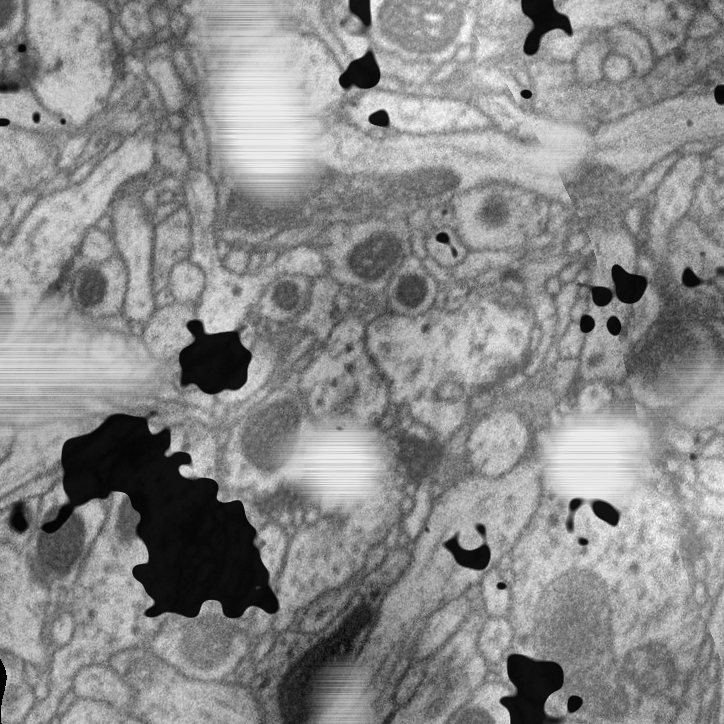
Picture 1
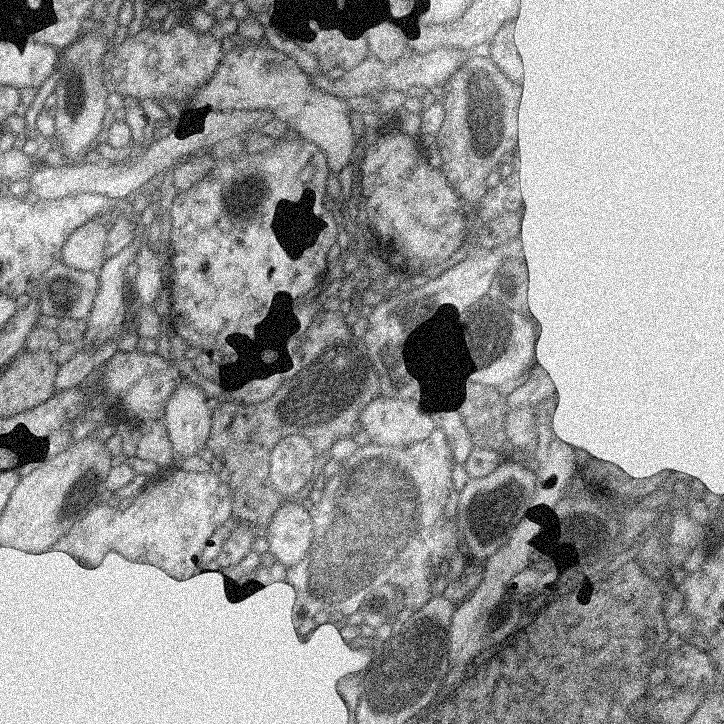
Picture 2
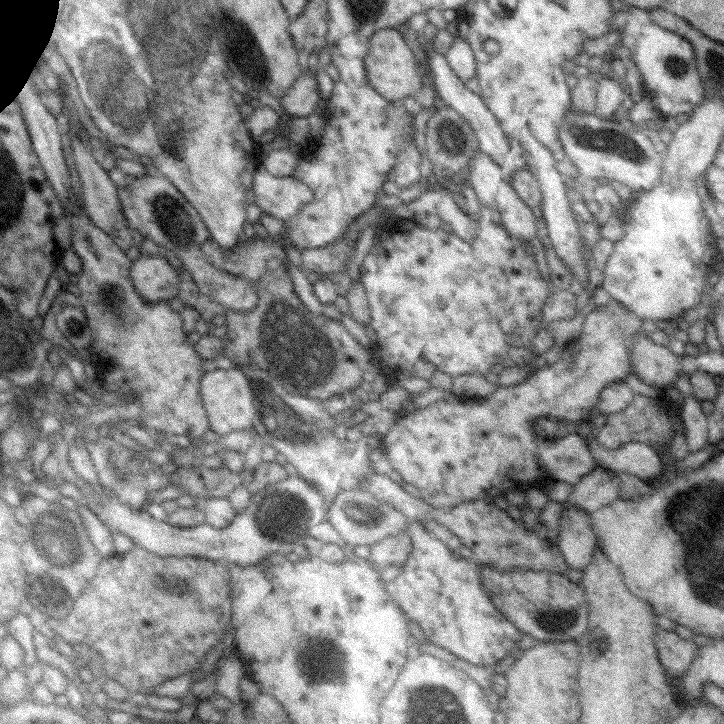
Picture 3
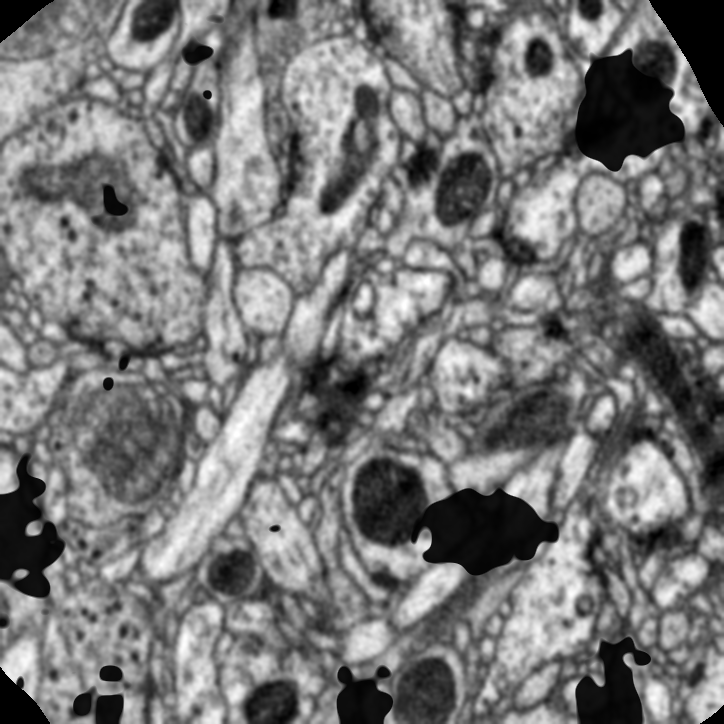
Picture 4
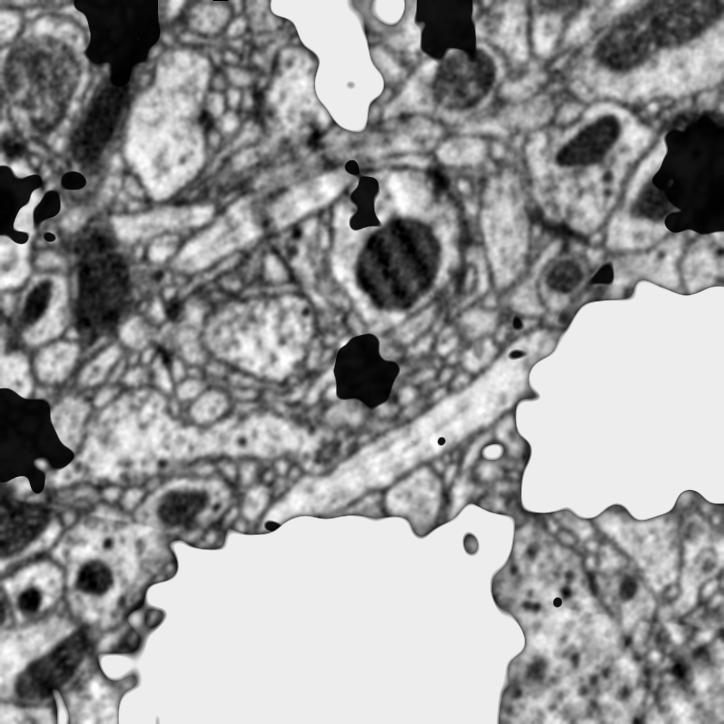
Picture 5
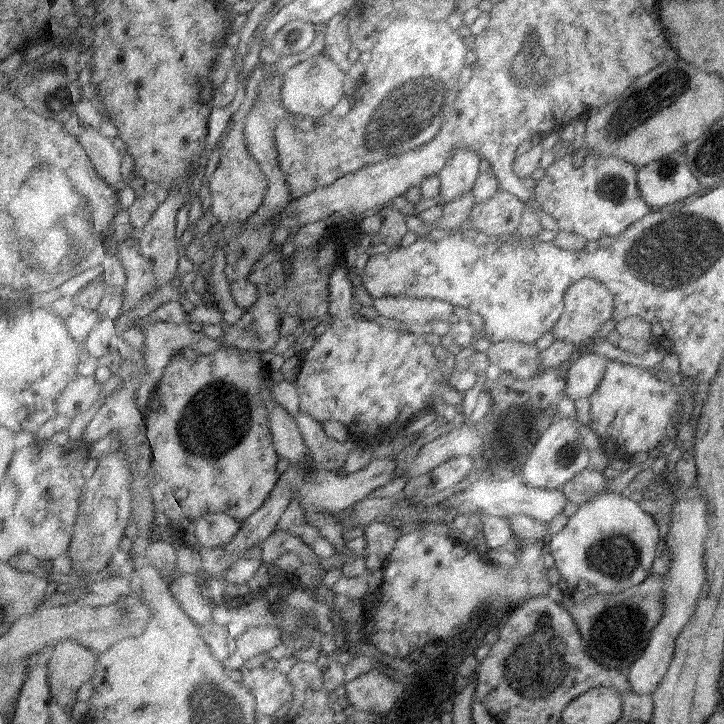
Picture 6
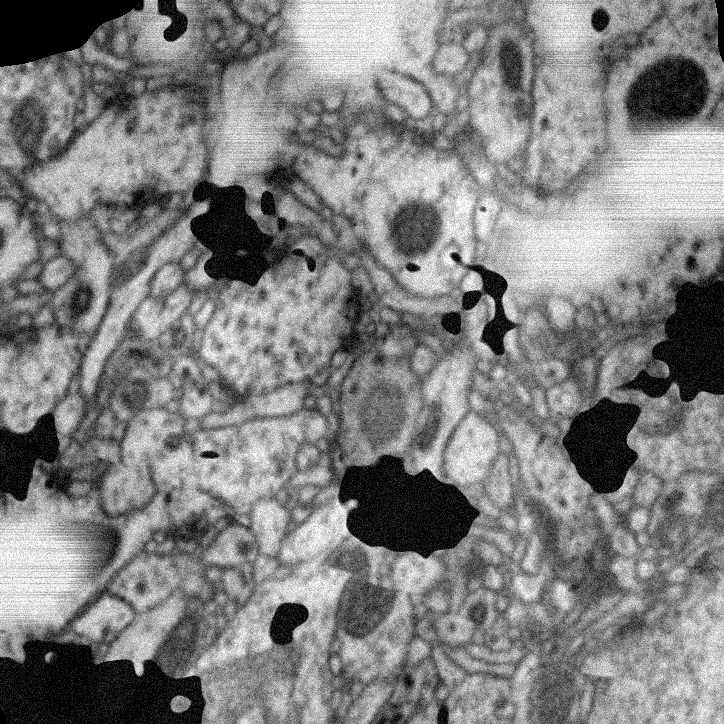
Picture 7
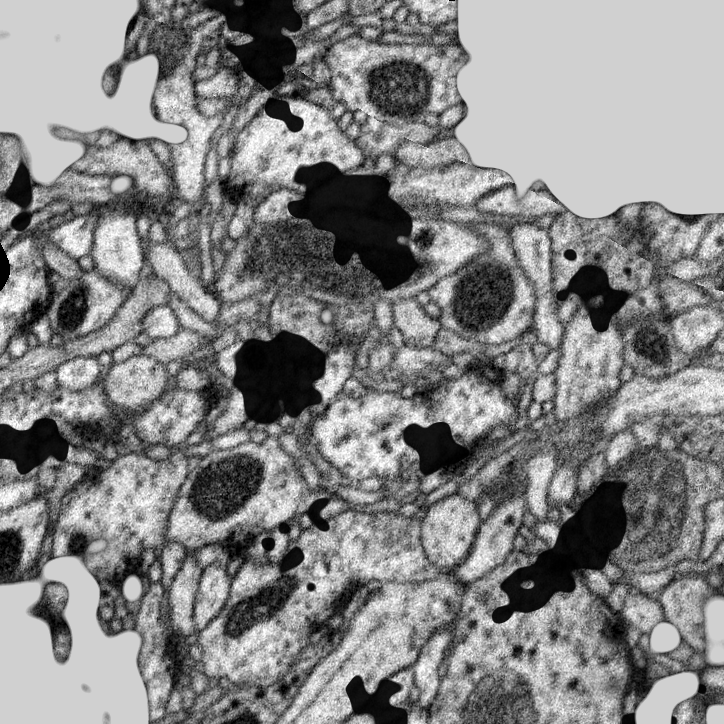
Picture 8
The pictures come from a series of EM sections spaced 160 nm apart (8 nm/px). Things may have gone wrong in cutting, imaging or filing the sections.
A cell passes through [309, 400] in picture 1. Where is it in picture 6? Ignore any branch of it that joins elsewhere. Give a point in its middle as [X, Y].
[373, 378]

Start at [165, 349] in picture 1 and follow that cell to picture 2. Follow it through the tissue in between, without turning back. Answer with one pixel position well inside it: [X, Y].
[29, 381]

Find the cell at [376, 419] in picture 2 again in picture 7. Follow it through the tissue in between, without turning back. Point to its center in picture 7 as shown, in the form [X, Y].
[474, 448]

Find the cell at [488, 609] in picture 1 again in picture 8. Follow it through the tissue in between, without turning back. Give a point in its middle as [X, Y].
[426, 670]

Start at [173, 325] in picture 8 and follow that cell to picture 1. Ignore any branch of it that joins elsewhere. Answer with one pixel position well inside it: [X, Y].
[186, 282]

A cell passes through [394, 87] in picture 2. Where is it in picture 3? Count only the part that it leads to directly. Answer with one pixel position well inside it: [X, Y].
[575, 539]

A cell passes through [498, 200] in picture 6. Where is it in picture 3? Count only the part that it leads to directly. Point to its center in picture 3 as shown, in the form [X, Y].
[300, 100]

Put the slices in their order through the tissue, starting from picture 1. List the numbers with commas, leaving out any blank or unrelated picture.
1, 8, 4, 5, 6, 7, 3, 2

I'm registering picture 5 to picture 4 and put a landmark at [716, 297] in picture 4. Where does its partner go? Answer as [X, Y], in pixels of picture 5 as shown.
[15, 288]

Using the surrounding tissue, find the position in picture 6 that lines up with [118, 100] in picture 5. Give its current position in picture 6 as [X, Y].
[462, 625]

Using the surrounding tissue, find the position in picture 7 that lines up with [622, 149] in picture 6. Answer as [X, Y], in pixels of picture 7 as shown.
[155, 641]

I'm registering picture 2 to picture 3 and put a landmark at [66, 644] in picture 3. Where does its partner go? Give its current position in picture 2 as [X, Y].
[681, 511]

